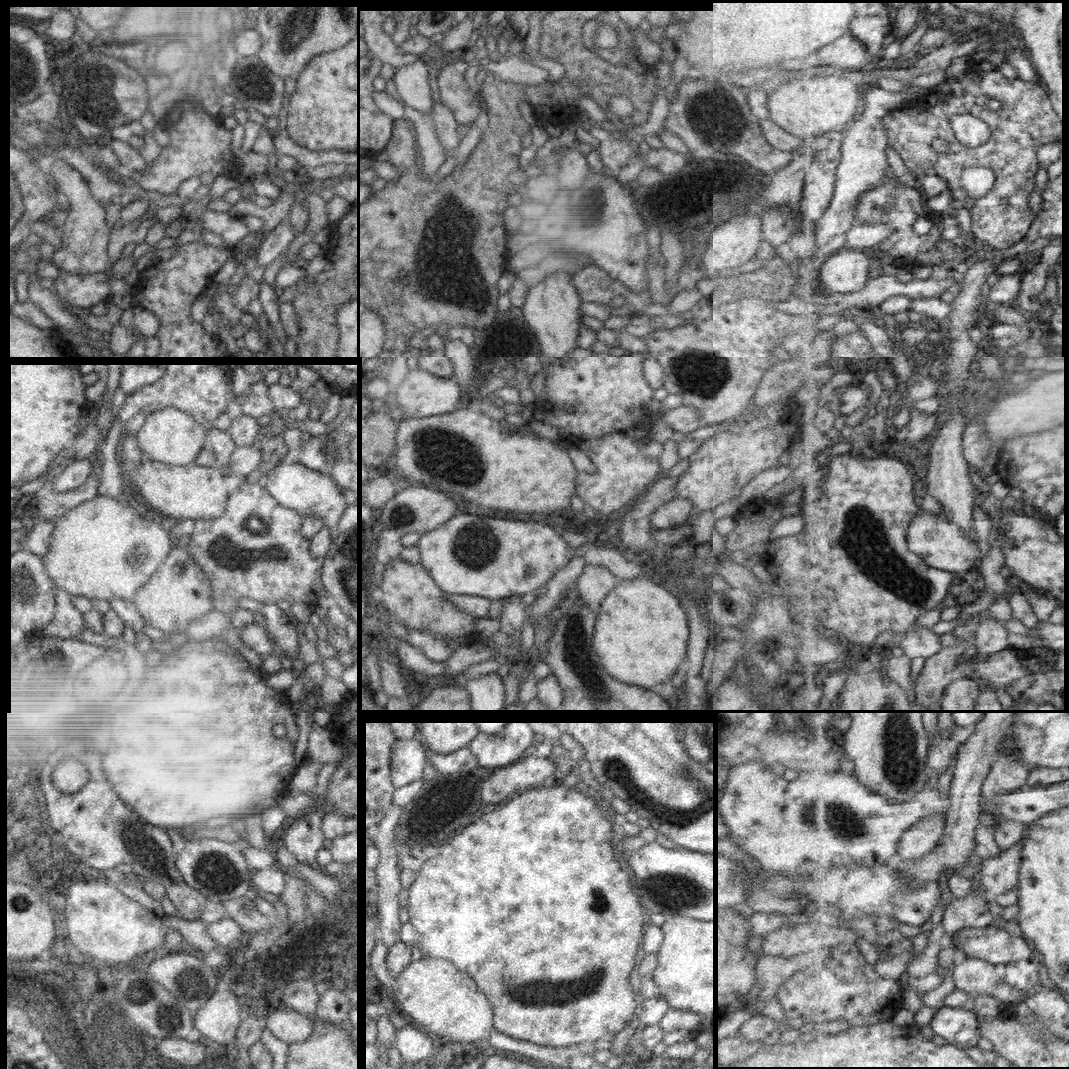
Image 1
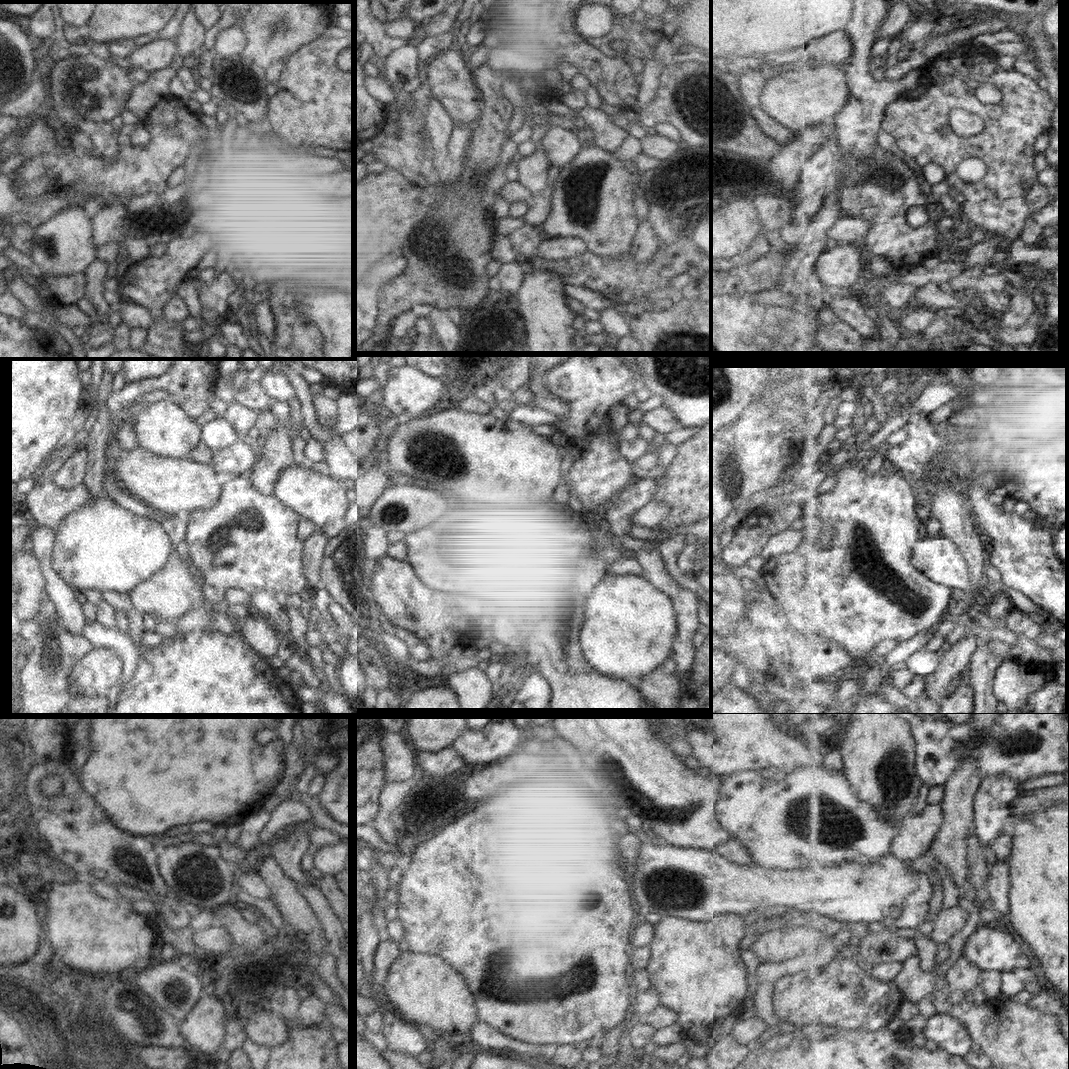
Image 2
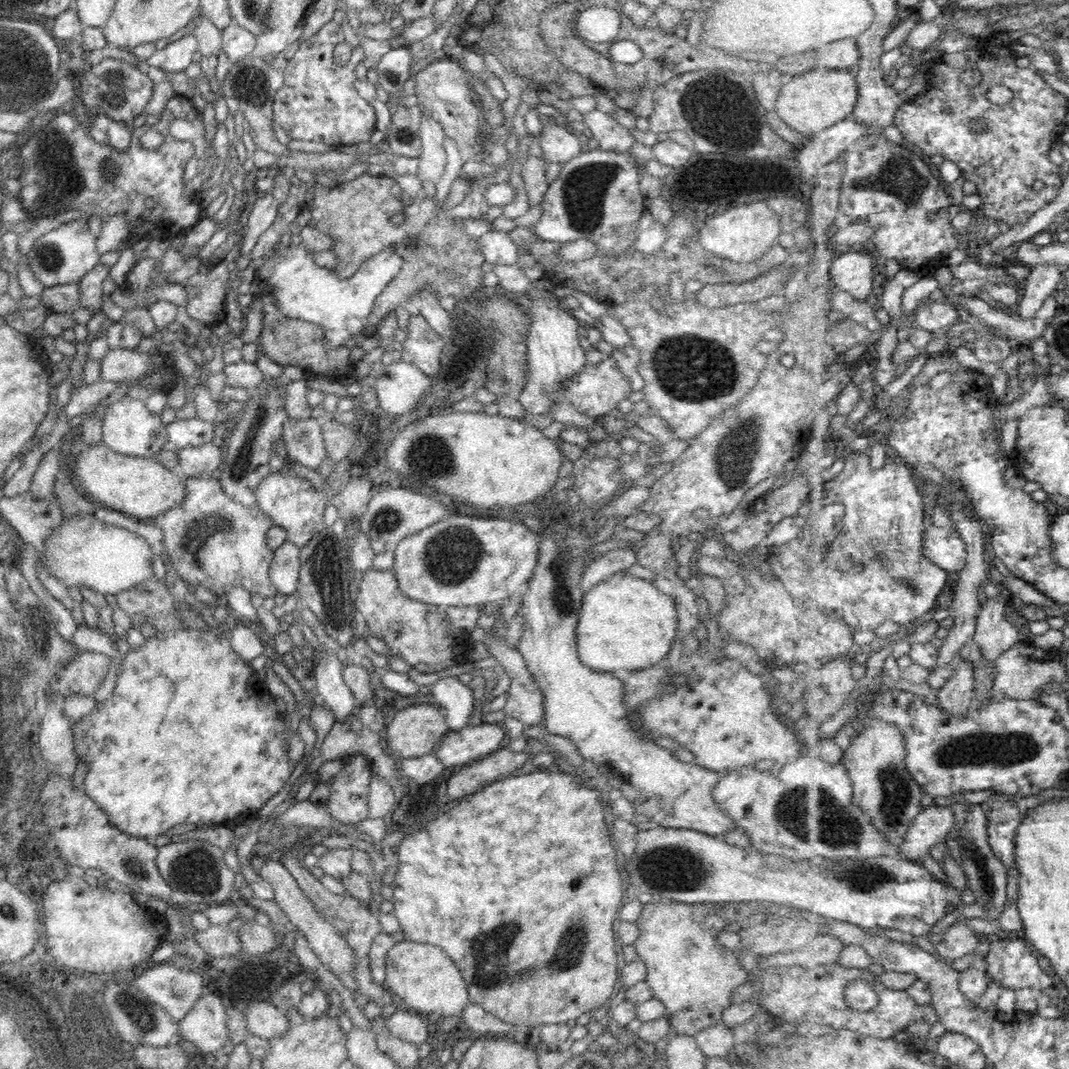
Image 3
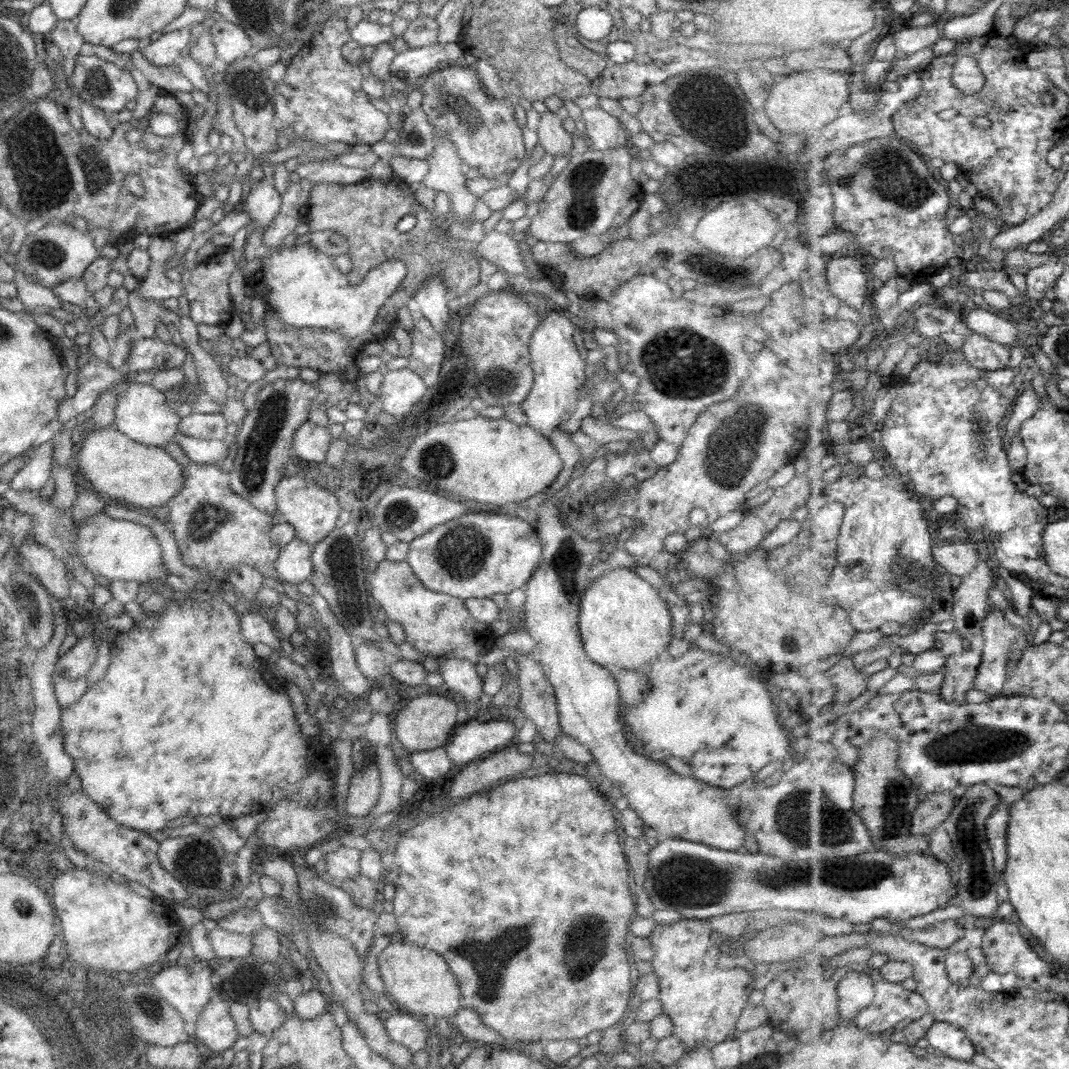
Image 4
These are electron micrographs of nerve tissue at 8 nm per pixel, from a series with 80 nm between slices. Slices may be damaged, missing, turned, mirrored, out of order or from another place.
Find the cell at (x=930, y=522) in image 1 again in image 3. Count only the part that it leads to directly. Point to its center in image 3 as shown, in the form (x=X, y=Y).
(x=943, y=546)

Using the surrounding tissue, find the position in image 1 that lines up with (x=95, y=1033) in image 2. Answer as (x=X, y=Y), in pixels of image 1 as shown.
(x=111, y=1027)

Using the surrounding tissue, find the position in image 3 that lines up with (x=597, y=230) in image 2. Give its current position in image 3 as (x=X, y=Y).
(x=603, y=235)

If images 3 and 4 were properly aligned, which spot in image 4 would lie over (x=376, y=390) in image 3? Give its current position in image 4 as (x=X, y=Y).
(x=385, y=397)

